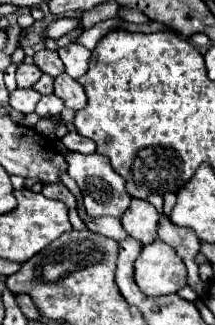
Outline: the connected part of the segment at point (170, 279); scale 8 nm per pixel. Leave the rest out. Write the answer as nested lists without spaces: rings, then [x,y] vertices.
[[[153,241],[149,245],[143,245],[139,257],[135,259],[135,283],[145,295],[169,295],[177,293],[181,287],[187,285],[187,267],[183,259],[163,241]]]

